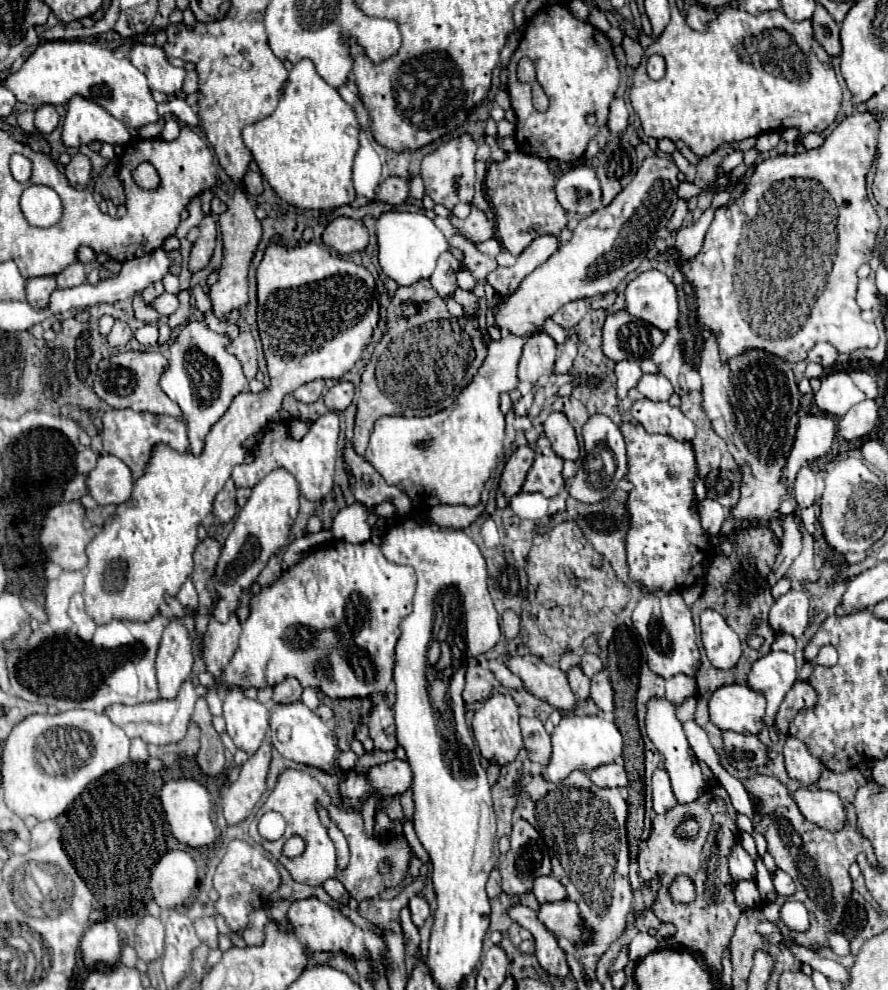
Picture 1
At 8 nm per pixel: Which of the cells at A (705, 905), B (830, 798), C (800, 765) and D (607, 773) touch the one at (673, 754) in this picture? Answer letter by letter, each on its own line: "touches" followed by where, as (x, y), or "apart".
A: touches (695, 799)
B: apart
C: apart
D: apart

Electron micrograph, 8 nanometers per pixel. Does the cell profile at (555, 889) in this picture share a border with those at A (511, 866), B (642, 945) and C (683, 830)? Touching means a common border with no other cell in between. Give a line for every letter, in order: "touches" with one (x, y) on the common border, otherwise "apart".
A: touches (536, 877)
B: apart
C: apart

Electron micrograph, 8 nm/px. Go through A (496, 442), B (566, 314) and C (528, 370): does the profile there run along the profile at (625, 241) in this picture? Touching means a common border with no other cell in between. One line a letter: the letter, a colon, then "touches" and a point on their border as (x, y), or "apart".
A: touches (513, 334)
B: touches (567, 303)
C: touches (533, 334)

